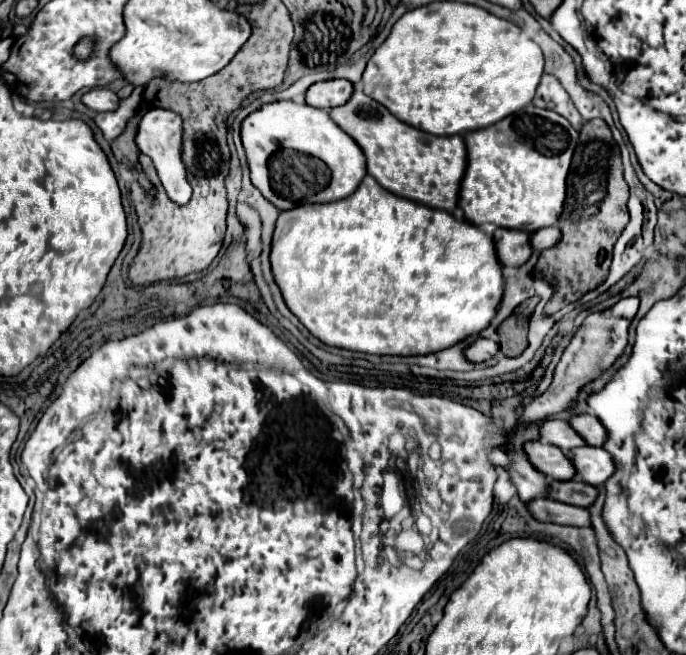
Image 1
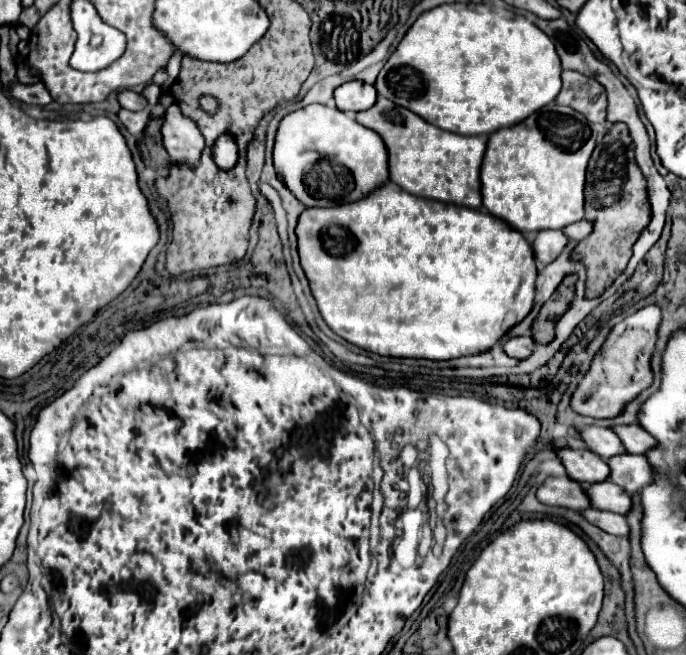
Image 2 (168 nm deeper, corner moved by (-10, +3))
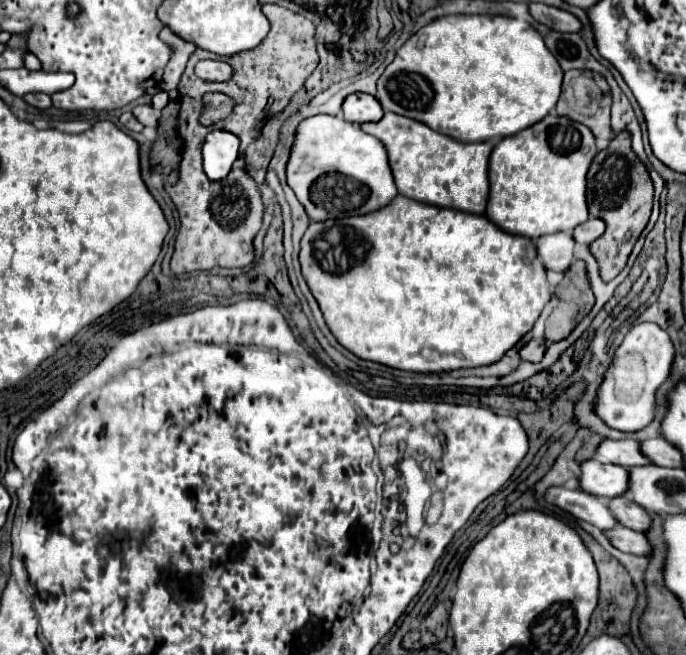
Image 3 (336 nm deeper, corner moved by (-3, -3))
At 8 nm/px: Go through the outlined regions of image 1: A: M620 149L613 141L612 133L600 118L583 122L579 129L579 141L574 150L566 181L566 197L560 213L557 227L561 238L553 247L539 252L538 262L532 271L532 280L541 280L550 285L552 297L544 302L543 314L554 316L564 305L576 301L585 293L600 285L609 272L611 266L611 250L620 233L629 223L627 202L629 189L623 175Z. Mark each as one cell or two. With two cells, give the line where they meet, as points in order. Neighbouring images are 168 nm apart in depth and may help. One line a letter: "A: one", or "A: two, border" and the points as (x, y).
A: one

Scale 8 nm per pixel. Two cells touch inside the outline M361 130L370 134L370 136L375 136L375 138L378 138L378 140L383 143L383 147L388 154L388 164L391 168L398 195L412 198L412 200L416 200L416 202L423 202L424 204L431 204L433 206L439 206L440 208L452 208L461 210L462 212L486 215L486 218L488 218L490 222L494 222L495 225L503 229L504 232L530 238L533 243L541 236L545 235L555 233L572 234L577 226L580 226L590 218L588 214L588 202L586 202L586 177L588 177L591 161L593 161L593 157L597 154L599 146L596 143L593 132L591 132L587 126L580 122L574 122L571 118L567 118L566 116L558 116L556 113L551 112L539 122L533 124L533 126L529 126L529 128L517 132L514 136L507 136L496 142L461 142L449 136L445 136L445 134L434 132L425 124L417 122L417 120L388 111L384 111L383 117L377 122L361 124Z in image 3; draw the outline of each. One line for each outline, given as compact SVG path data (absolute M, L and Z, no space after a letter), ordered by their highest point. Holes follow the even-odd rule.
M388 111L377 122L361 124L361 130L383 143L398 195L440 208L484 215L489 194L488 161L494 141L461 142Z
M554 112L547 114L545 118L533 124L533 126L517 132L514 136L507 136L506 138L500 139L500 141L496 141L488 161L489 194L484 215L486 215L486 218L490 222L494 222L495 225L503 229L504 232L530 238L533 243L545 235L555 233L572 234L577 226L580 226L590 218L588 214L588 202L586 202L586 177L588 177L591 161L593 161L593 157L597 154L598 150L599 146L596 143L594 134L587 126L580 122L574 122L566 116L558 116Z

